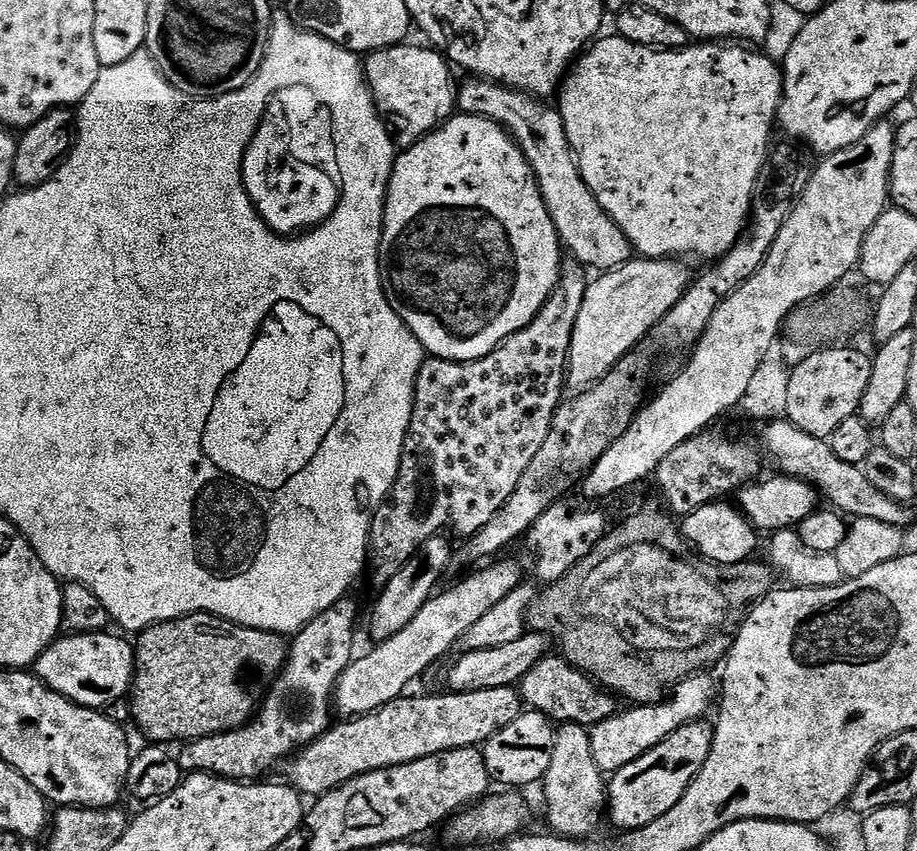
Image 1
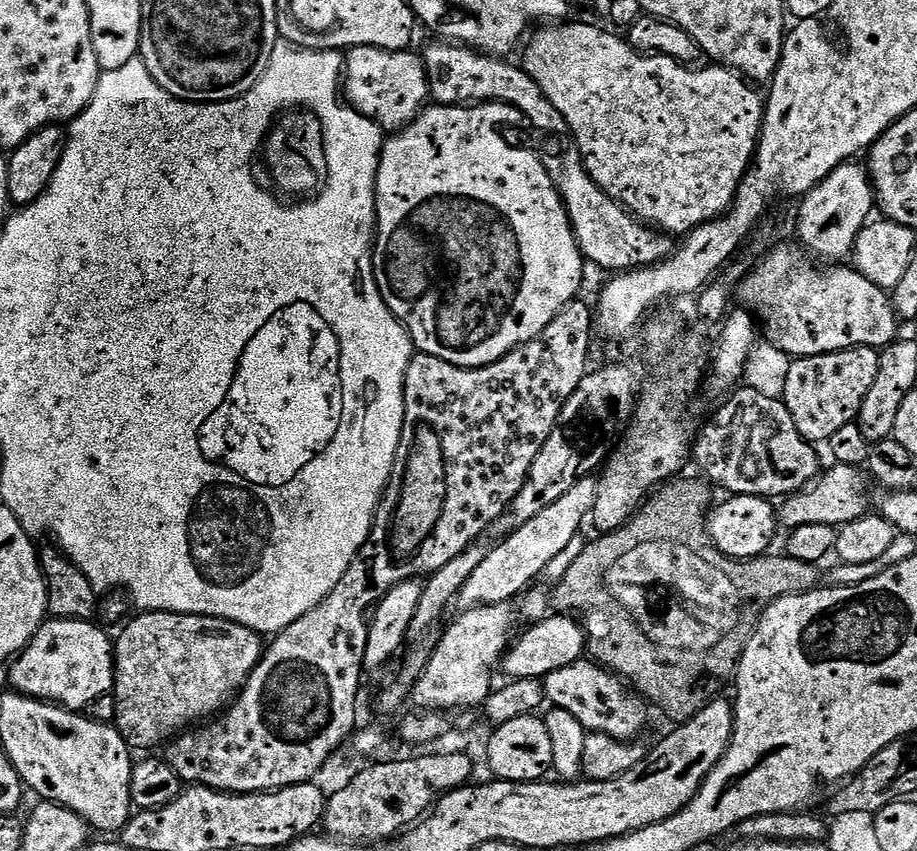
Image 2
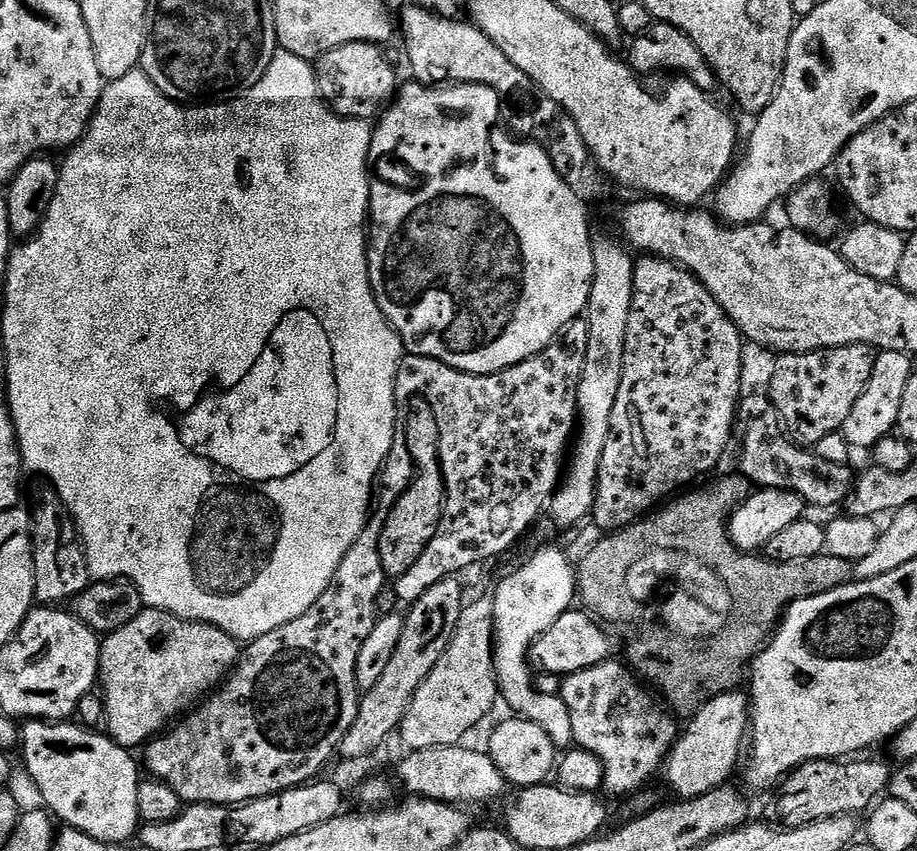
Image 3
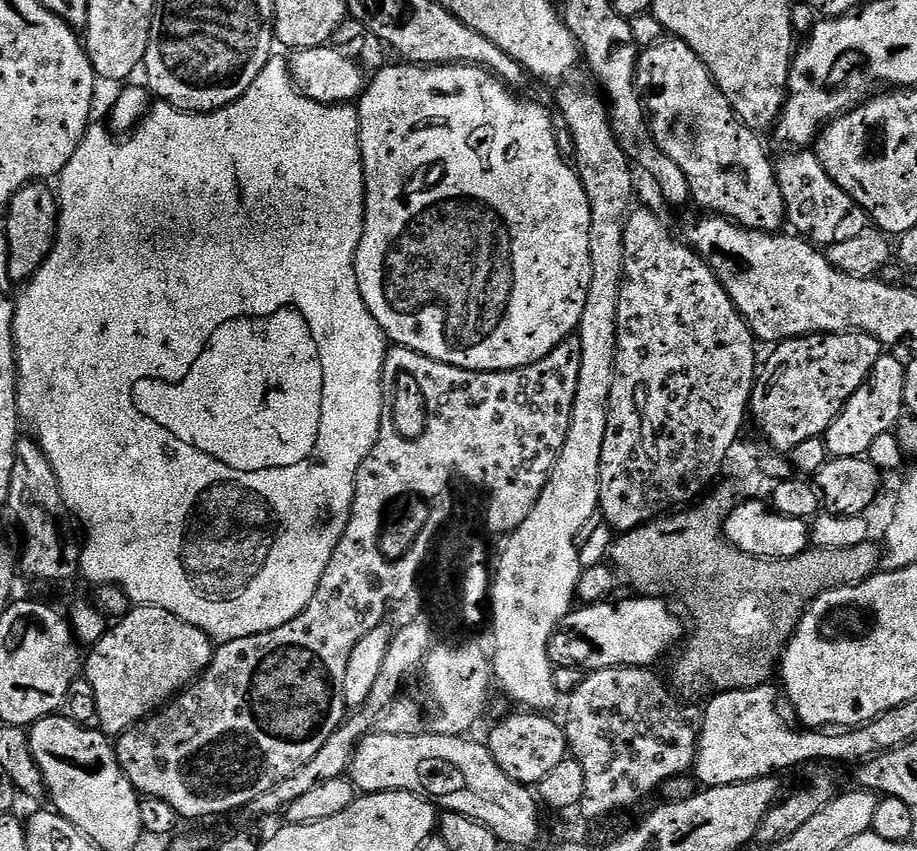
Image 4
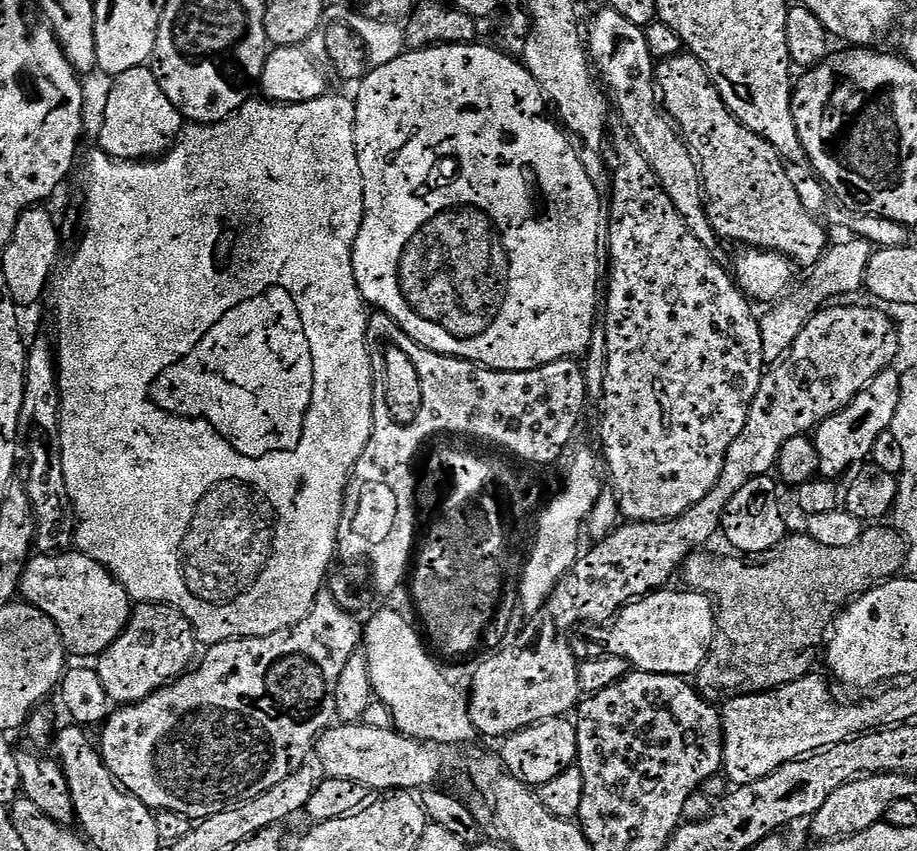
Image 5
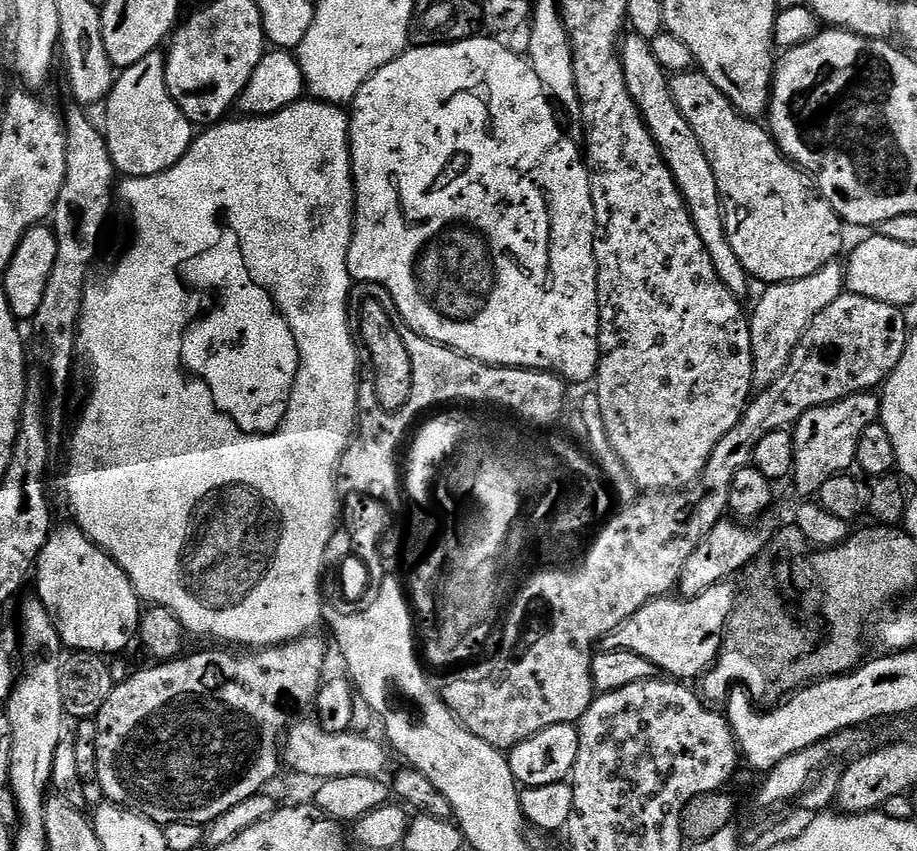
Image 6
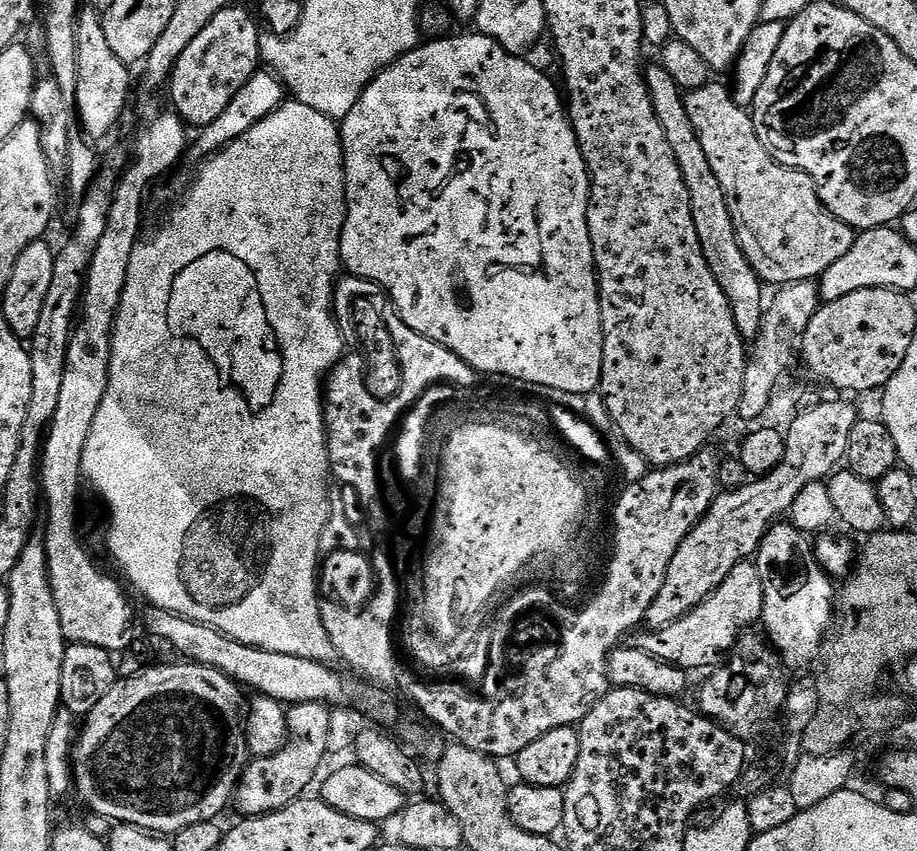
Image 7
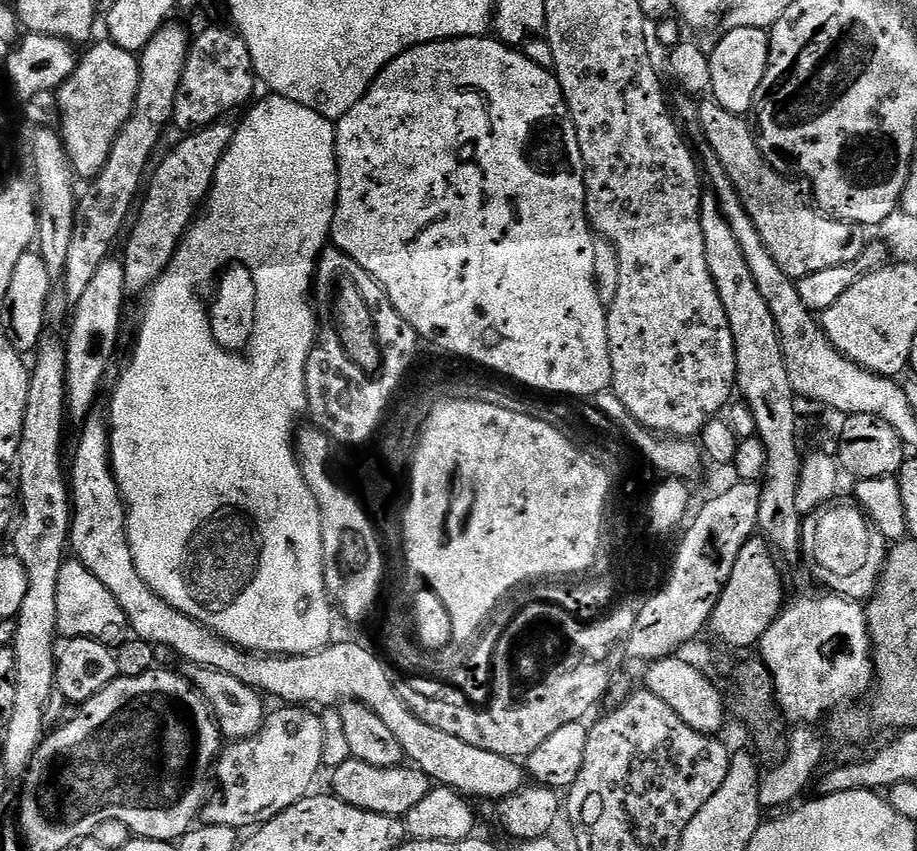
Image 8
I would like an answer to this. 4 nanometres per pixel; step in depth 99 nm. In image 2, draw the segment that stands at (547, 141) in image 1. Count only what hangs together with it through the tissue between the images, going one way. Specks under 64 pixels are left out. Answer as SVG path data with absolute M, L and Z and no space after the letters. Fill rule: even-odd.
M436 42L422 52L424 69L428 75L428 91L436 104L449 106L479 106L489 102L503 106L509 104L517 108L534 127L548 136L569 135L568 123L554 106L550 106L550 98L542 94L542 86L530 78L519 63L499 56L488 56L477 52L463 44L455 42ZM571 139L556 140L542 152L543 162L566 208L572 233L589 265L597 264L608 274L627 274L638 268L660 264L674 251L674 240L645 221L632 215L614 198L610 198L589 178L580 151Z

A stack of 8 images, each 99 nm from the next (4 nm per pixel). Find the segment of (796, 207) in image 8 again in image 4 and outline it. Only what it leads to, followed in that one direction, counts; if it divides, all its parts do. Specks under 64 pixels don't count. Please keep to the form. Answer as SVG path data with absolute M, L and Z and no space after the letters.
M675 38L659 40L654 46L643 49L640 54L639 75L648 79L646 84L646 108L649 113L669 112L672 116L664 116L653 123L650 128L651 139L678 166L682 166L682 174L686 174L686 182L690 186L690 200L694 205L704 208L705 213L719 214L741 224L755 232L779 233L785 227L786 215L782 190L776 180L776 166L773 157L768 157L764 144L753 129L746 127L740 117L730 106L726 94L714 82L710 70L686 46L686 42Z

